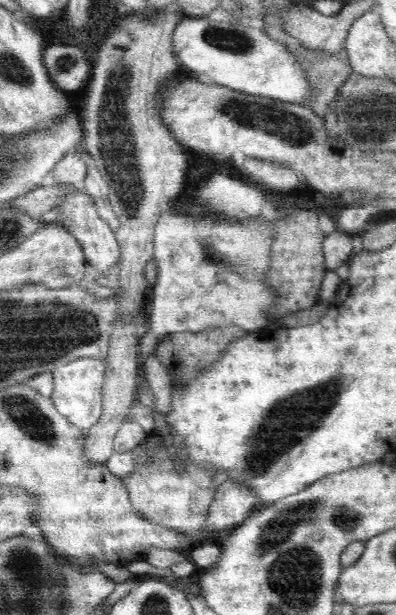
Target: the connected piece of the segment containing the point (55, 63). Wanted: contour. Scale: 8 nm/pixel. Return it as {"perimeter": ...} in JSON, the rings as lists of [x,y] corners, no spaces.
{"perimeter":[[[74,44],[49,45],[43,52],[43,63],[51,82],[66,93],[84,90],[92,76],[85,52]]]}

